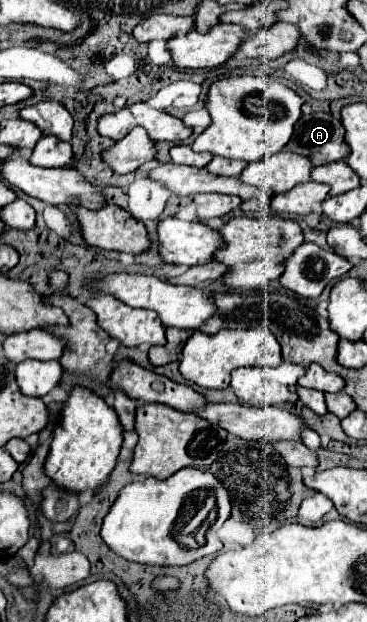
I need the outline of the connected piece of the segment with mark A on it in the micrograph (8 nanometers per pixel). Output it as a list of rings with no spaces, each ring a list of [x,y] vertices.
[[[330,113],[302,115],[286,149],[310,157],[312,165],[342,161],[350,153],[344,141],[342,121]]]

